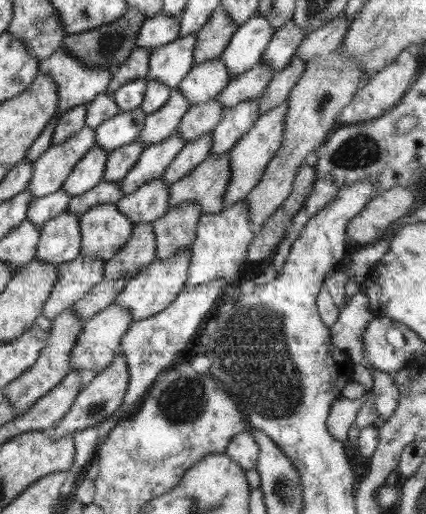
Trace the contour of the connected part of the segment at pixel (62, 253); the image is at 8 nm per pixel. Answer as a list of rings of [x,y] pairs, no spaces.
[[[65,210],[49,219],[40,229],[41,240],[37,243],[35,258],[58,266],[59,264],[75,259],[81,253],[81,227],[77,214]]]

